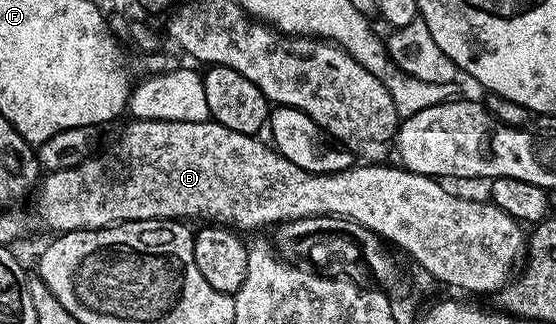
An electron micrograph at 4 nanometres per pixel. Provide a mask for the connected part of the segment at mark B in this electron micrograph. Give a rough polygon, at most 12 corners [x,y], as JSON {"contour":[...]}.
{"contour":[[131,119],[33,193],[52,234],[341,217],[467,293],[524,226],[398,164],[310,173],[216,121]]}

